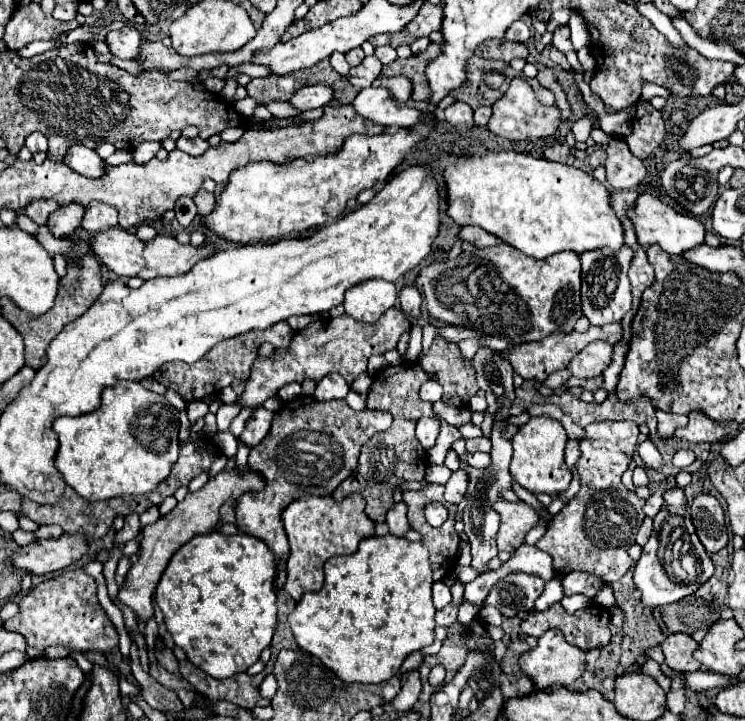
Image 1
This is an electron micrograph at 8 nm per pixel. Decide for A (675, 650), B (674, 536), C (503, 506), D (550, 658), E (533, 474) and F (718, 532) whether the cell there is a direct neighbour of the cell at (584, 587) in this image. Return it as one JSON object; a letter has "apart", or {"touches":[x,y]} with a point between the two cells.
{"A":"apart","B":"apart","C":"apart","D":"apart","E":"apart","F":"apart"}

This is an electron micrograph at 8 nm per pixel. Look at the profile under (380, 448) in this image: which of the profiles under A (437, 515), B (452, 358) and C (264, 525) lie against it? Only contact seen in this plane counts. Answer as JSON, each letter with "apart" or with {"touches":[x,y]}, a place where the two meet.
{"A":"apart","B":{"touches":[426,370]},"C":{"touches":[374,434]}}

